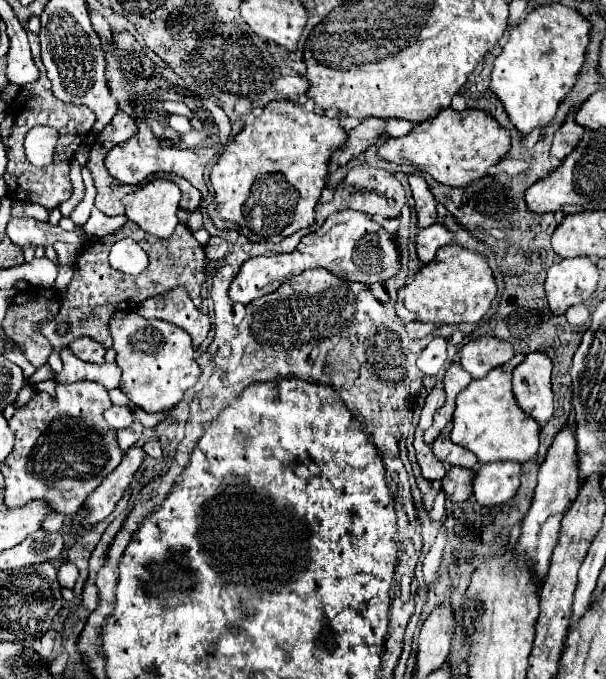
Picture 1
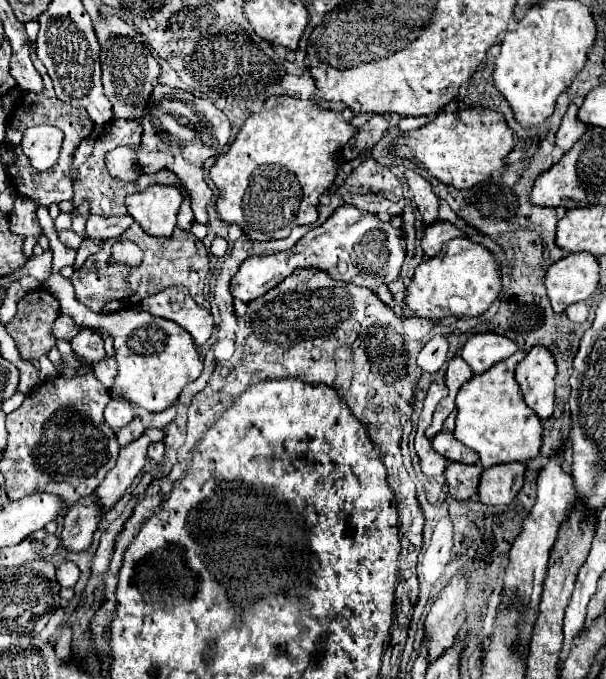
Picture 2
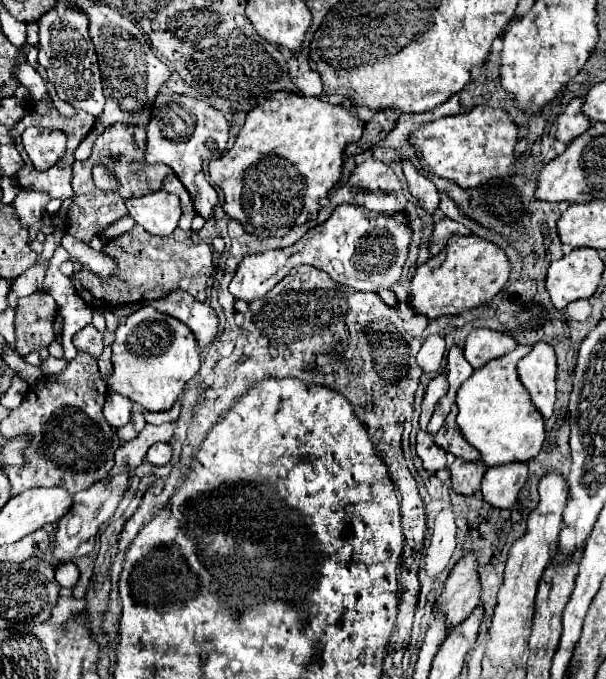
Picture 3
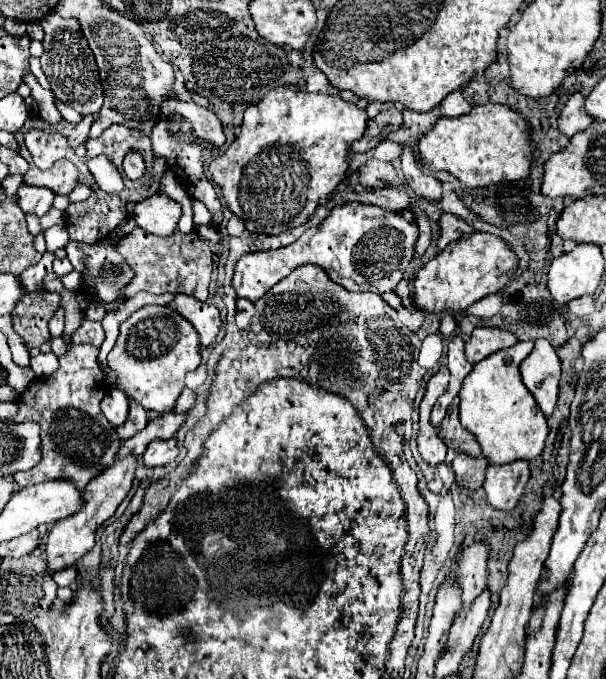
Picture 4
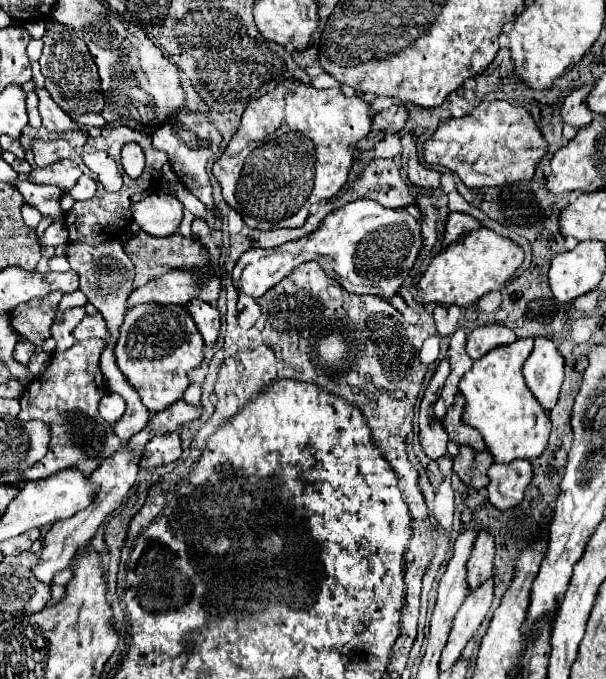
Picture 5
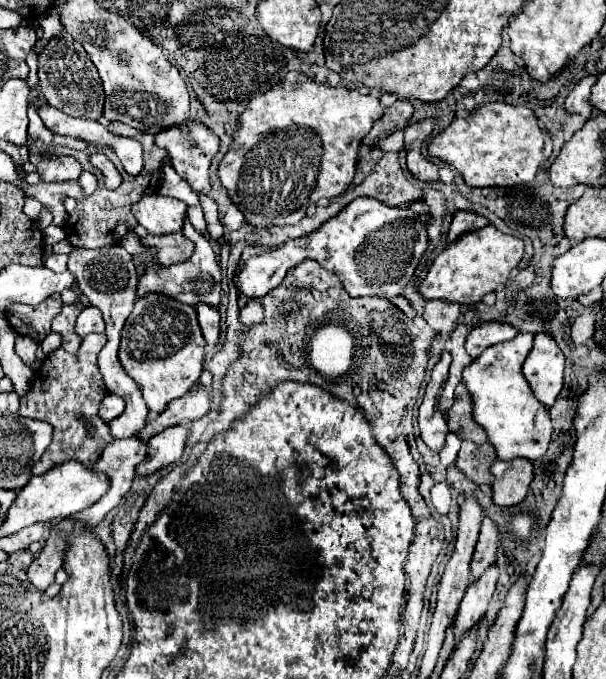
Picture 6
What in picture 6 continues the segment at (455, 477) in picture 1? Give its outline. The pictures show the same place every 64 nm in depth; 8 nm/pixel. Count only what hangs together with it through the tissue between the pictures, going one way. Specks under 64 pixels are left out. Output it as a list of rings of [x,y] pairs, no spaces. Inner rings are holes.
[[[470,440],[462,442],[460,454],[456,458],[458,468],[470,476],[476,484],[490,484],[492,482],[492,472],[490,466],[496,460],[496,450],[492,448],[492,444],[472,444]]]

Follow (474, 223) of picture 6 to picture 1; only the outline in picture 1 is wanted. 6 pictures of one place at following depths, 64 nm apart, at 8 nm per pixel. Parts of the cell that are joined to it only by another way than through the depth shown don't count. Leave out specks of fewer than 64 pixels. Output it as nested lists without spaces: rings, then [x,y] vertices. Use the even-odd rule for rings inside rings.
[[[432,224],[424,230],[418,232],[416,236],[416,252],[418,252],[418,258],[428,264],[434,256],[436,256],[436,250],[444,244],[450,244],[454,238],[454,234],[444,226],[444,224]]]

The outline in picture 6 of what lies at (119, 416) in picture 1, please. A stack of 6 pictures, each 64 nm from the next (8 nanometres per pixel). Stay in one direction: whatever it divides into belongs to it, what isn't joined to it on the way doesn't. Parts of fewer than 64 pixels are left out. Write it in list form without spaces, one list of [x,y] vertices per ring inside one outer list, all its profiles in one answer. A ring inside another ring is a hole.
[[[108,394],[102,404],[100,404],[100,418],[104,422],[110,422],[114,420],[116,416],[120,416],[124,412],[124,400],[120,396],[114,396],[114,394]]]

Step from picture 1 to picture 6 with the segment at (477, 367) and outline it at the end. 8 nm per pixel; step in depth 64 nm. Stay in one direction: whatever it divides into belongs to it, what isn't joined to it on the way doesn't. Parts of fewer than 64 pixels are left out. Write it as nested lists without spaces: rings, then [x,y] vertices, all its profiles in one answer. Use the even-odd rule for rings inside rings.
[[[484,322],[480,326],[476,326],[474,330],[470,330],[468,338],[466,338],[466,352],[476,358],[484,348],[494,346],[498,342],[506,342],[512,340],[516,336],[516,328],[510,326],[508,322]]]

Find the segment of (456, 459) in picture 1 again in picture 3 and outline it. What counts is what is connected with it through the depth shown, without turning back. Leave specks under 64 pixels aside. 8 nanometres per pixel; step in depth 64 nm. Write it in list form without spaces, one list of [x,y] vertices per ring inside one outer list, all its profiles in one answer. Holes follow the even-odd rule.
[[[454,404],[444,426],[434,434],[434,442],[438,446],[442,446],[446,452],[452,452],[456,458],[462,460],[480,460],[480,452],[476,452],[476,448],[472,448],[472,444],[468,444],[468,440],[464,440],[464,436],[460,436],[460,428],[456,424],[456,414],[458,414],[458,406]]]

